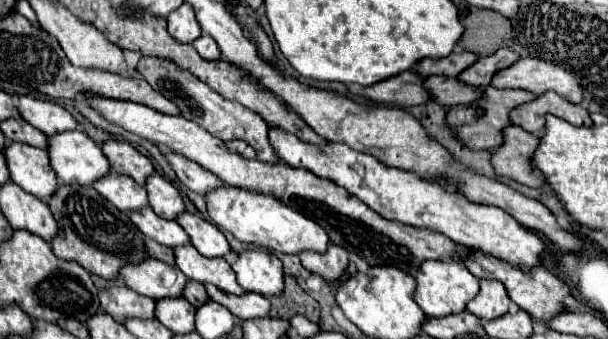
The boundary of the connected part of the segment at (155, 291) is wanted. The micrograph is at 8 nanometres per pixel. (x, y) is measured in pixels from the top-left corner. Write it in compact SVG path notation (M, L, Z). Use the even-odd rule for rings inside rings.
M144 257L140 263L130 263L120 267L120 277L132 291L162 299L162 297L178 297L186 285L186 275L172 265L166 265L154 257Z

